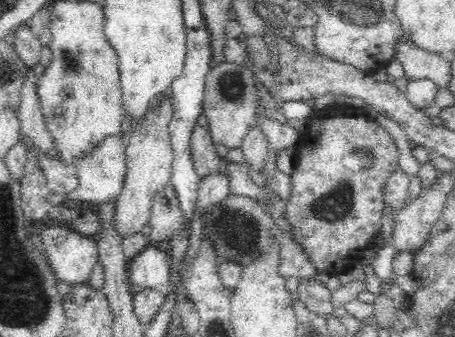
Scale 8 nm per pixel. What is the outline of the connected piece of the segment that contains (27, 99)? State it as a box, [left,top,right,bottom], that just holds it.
[17,71,60,160]

